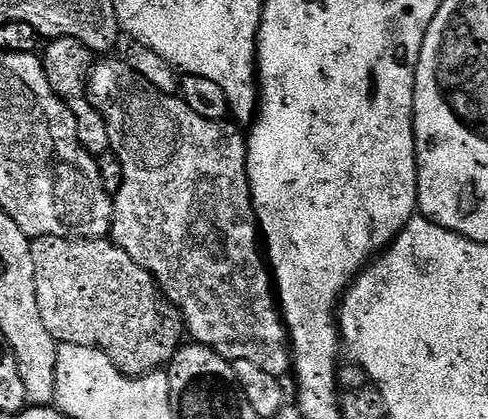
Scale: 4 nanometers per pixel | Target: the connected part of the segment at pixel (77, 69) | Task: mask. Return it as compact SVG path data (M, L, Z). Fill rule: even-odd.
M57 38L42 49L41 59L53 90L69 106L69 110L73 110L73 114L79 120L79 141L83 149L96 158L108 155L111 152L109 126L105 126L105 118L91 105L91 98L87 95L87 81L91 79L93 67L91 49L77 42L77 38Z

